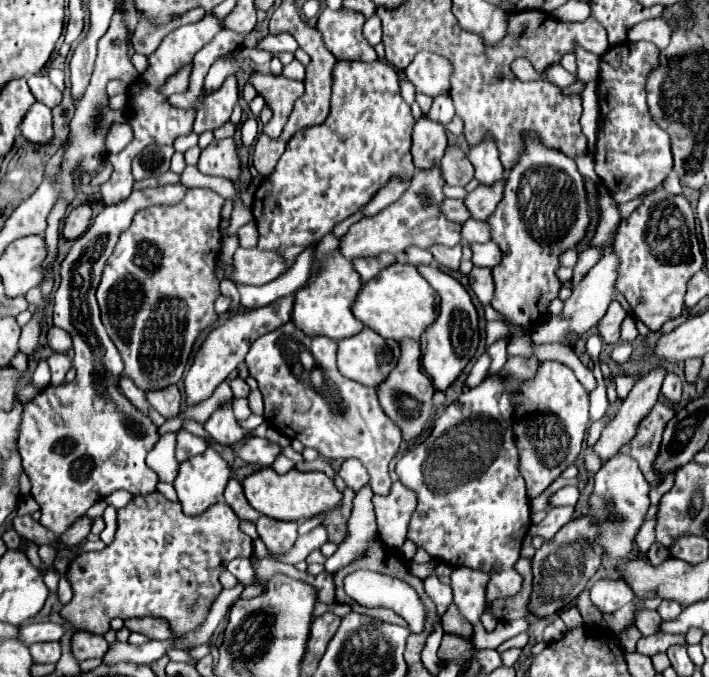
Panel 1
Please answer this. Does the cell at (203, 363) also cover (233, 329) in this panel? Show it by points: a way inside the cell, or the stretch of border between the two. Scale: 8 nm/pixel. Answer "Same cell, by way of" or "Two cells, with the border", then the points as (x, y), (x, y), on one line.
Same cell, by way of (216, 334)

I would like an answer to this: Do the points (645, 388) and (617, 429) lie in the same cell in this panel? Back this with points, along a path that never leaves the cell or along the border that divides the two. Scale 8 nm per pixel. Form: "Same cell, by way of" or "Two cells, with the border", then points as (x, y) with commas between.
Same cell, by way of (626, 408)

